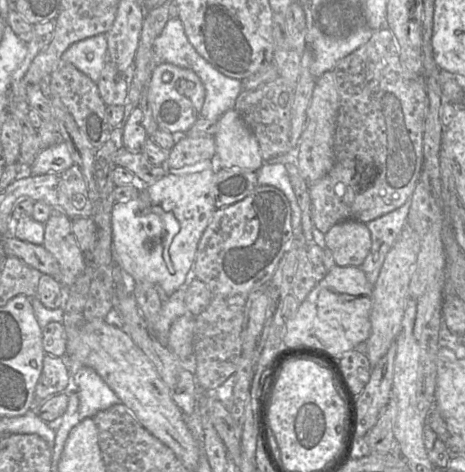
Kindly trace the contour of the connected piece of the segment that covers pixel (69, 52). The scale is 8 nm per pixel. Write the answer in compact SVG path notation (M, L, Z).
M105 34L85 38L70 45L61 59L71 63L95 83L108 60L108 43Z

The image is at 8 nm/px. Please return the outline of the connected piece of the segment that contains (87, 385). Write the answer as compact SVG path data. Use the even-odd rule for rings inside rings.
M89 367L81 368L75 375L72 375L72 386L68 391L75 391L79 398L80 419L93 418L99 411L106 410L111 406L120 403L120 399L104 380Z

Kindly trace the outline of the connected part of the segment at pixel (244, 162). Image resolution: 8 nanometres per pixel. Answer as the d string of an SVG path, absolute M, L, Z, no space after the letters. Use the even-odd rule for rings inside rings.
M234 108L218 119L214 139L217 167L257 172L264 164L256 137Z

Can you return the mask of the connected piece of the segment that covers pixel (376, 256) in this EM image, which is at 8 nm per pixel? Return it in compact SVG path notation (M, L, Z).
M408 199L399 208L365 223L371 234L371 247L359 267L372 286L377 281L387 253L407 223L410 205L411 199Z

